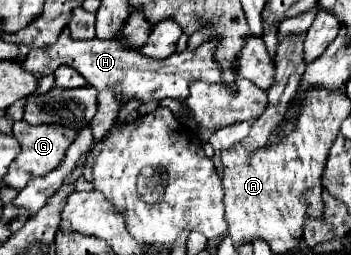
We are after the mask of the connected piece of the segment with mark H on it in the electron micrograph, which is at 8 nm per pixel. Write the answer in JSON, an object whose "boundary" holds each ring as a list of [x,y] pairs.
{"boundary":[[[68,28],[62,30],[54,46],[46,50],[30,50],[30,56],[26,58],[22,68],[32,72],[34,76],[44,76],[44,74],[54,74],[54,70],[62,64],[78,70],[88,80],[88,84],[92,84],[96,90],[110,88],[110,90],[122,92],[126,102],[132,98],[138,98],[142,104],[152,100],[164,100],[164,98],[184,102],[188,98],[188,88],[192,82],[206,80],[206,82],[218,84],[222,80],[220,64],[214,62],[212,42],[204,42],[196,50],[186,48],[182,52],[174,52],[164,60],[154,60],[142,54],[136,54],[134,50],[126,50],[120,42],[104,42],[100,38],[76,40],[70,36]]]}

